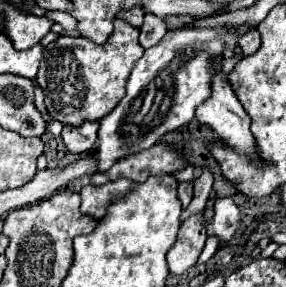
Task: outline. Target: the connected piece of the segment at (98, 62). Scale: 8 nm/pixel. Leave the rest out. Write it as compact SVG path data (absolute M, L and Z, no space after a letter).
M122 19L114 21L114 33L104 45L96 45L84 37L58 37L44 49L44 59L36 75L38 85L46 95L50 117L68 127L80 127L84 121L100 121L124 97L132 65L142 53L138 29Z

